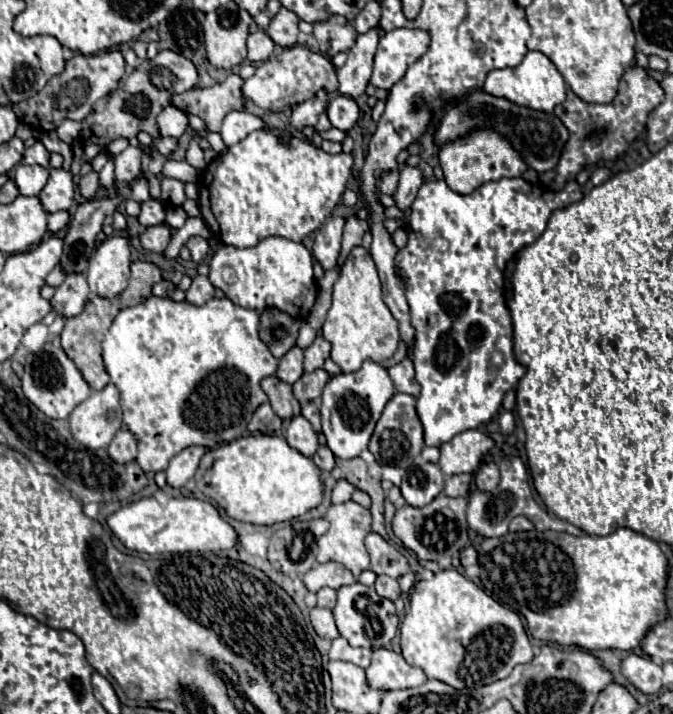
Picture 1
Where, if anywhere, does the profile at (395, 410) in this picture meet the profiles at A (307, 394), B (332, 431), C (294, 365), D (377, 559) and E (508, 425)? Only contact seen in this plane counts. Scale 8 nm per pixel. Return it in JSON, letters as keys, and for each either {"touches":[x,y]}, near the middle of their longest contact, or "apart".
{"A":"apart","B":{"touches":[378,420]},"C":"apart","D":"apart","E":"apart"}

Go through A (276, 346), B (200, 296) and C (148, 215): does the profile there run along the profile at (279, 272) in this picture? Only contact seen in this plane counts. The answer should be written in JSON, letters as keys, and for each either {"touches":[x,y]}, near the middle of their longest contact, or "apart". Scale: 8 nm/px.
{"A":{"touches":[282,311]},"B":{"touches":[211,283]},"C":"apart"}

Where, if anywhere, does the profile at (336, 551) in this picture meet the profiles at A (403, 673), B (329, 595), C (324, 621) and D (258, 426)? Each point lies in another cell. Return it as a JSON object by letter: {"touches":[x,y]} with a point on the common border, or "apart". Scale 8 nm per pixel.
{"A":"apart","B":"apart","C":"apart","D":"apart"}

